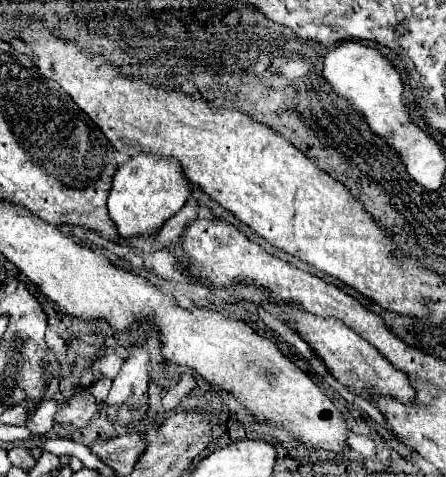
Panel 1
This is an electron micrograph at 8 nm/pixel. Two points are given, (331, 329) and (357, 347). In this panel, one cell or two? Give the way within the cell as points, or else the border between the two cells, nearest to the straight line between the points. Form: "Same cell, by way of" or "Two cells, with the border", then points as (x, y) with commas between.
Same cell, by way of (344, 340)

